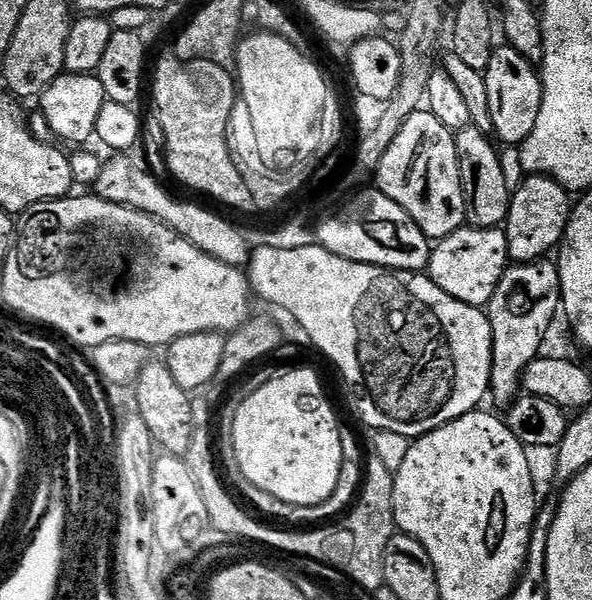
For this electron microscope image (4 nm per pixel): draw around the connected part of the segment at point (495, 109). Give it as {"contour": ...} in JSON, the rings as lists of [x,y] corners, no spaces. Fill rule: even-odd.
{"contour":[[[509,44],[500,46],[493,51],[484,73],[488,90],[489,115],[492,116],[492,134],[499,143],[507,142],[508,145],[518,148],[530,135],[532,128],[536,128],[536,116],[540,116],[542,103],[542,79],[535,63],[520,56],[516,48],[512,48]]]}

